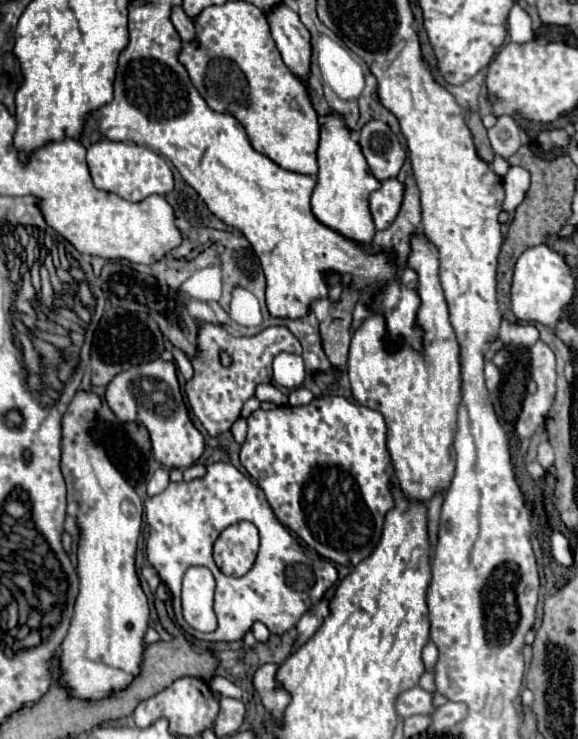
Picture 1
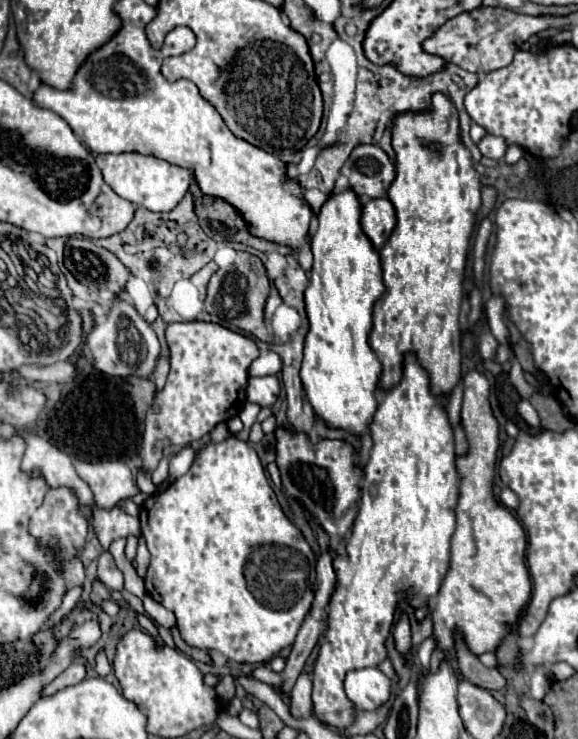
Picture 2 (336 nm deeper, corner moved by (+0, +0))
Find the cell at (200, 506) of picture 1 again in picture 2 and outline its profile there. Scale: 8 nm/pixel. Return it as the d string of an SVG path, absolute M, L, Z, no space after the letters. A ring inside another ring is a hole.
M234 437L224 439L220 443L210 443L202 453L196 455L196 459L186 475L182 475L180 479L170 483L168 489L162 491L160 495L152 495L150 499L146 499L142 505L144 507L140 507L140 525L142 525L142 533L146 537L146 545L150 551L150 565L148 565L148 573L144 579L146 593L176 615L180 635L190 647L204 649L204 651L220 651L224 657L228 657L236 663L268 665L274 655L278 655L284 647L290 647L294 643L296 633L300 631L306 615L312 609L314 593L318 587L316 555L314 555L312 547L306 543L306 539L302 537L302 533L282 513L282 507L276 501L276 495L264 475L264 467L260 463L256 451L248 443L234 439Z

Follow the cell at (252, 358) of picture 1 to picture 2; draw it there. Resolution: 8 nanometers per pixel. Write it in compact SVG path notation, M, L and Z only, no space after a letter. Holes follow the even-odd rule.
M206 321L168 323L166 343L170 347L170 373L162 393L154 397L154 405L146 415L142 455L148 473L156 469L166 445L186 447L242 411L248 367L258 357L254 339Z

